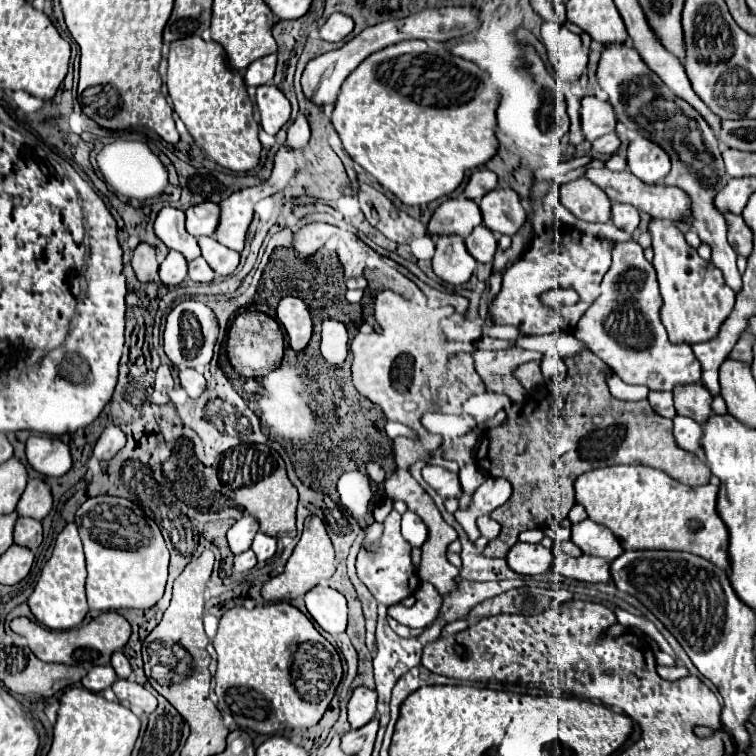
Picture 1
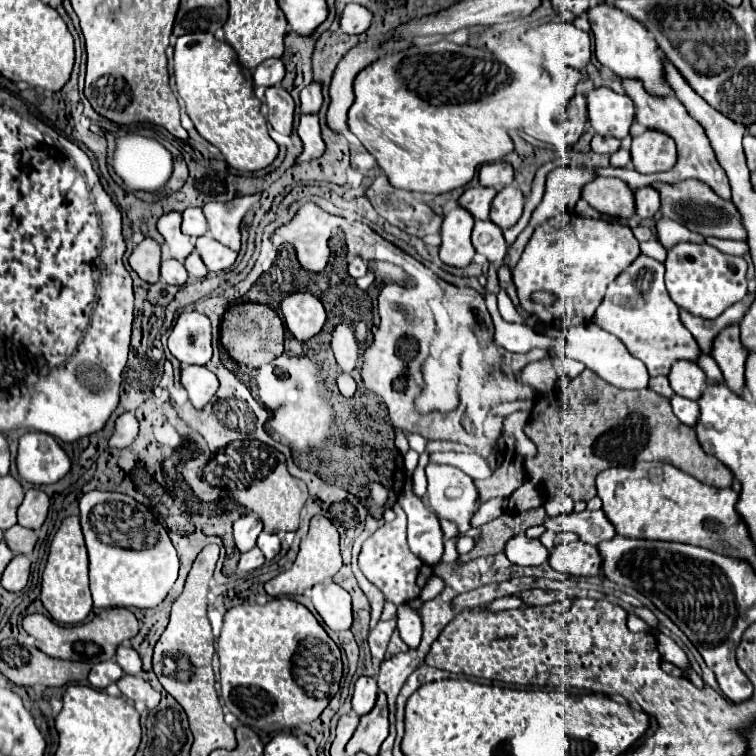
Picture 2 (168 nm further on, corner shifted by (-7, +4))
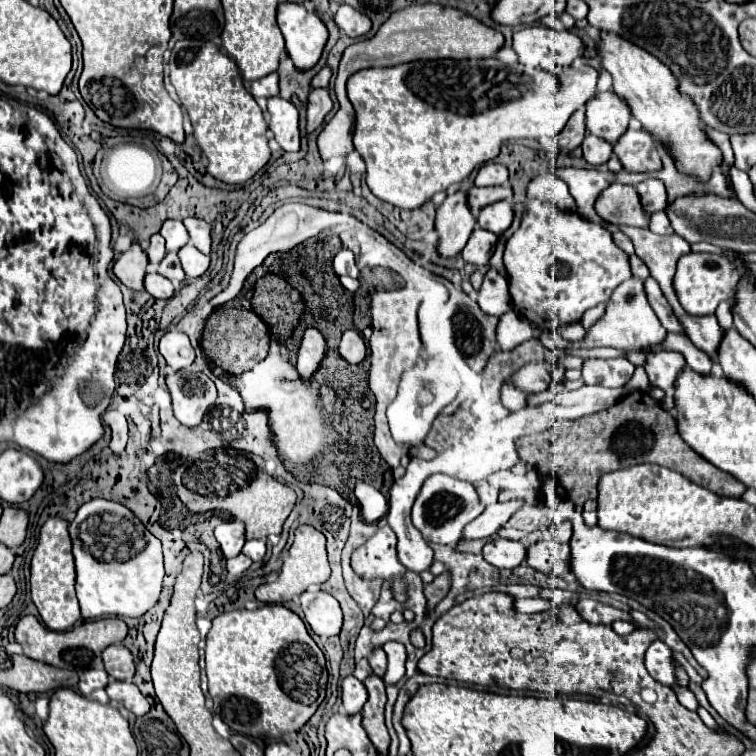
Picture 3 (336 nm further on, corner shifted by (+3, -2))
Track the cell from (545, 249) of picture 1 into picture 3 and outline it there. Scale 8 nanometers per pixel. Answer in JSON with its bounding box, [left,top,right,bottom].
[504,199,632,329]

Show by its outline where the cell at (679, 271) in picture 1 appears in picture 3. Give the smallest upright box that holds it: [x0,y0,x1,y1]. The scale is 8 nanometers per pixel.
[674,253,738,315]

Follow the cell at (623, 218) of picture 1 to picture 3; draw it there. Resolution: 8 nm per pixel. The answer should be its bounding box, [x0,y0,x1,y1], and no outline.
[636,179,668,215]

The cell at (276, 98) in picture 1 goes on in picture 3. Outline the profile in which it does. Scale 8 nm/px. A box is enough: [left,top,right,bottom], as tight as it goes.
[268,97,300,151]

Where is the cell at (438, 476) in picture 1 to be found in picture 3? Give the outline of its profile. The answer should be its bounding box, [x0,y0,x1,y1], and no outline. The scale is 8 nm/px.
[412,475,484,545]

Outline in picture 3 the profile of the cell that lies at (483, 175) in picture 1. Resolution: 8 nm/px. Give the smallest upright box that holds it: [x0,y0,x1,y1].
[474,163,508,187]

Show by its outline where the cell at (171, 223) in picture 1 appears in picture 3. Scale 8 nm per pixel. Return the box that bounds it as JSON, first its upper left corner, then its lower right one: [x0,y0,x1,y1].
[146,233,166,265]

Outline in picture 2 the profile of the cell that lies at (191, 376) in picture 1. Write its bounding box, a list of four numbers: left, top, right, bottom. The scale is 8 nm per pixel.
[180,365,218,409]

